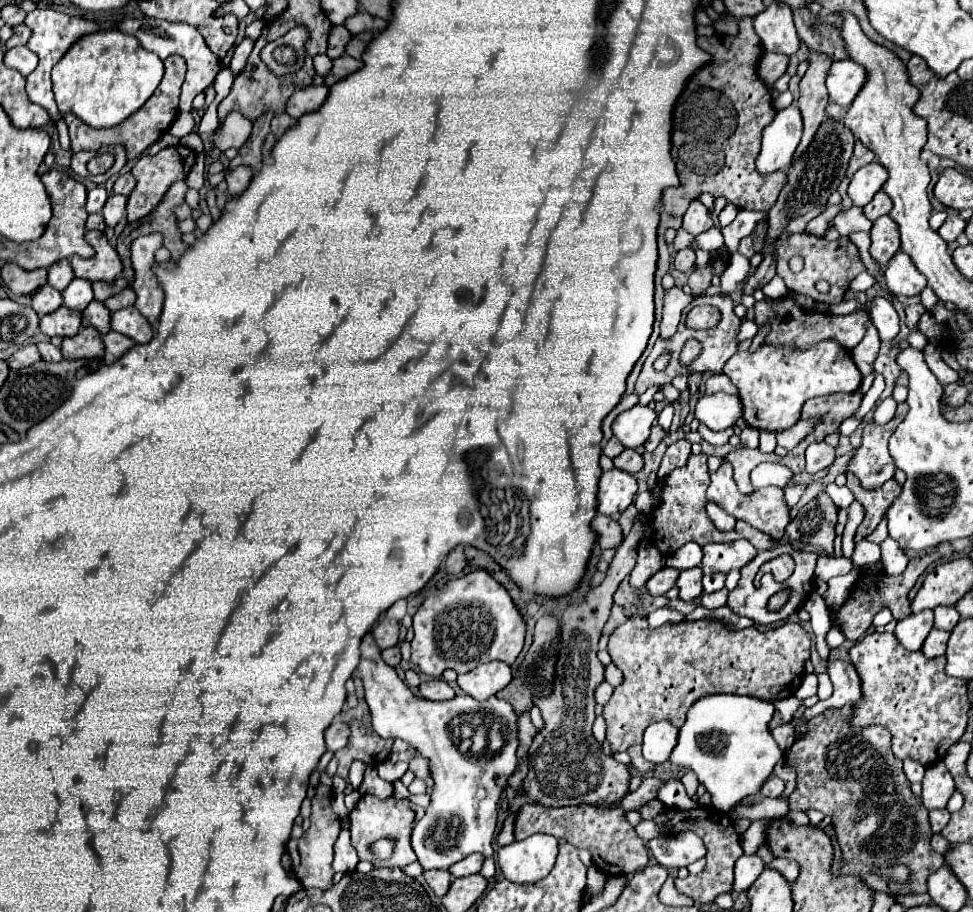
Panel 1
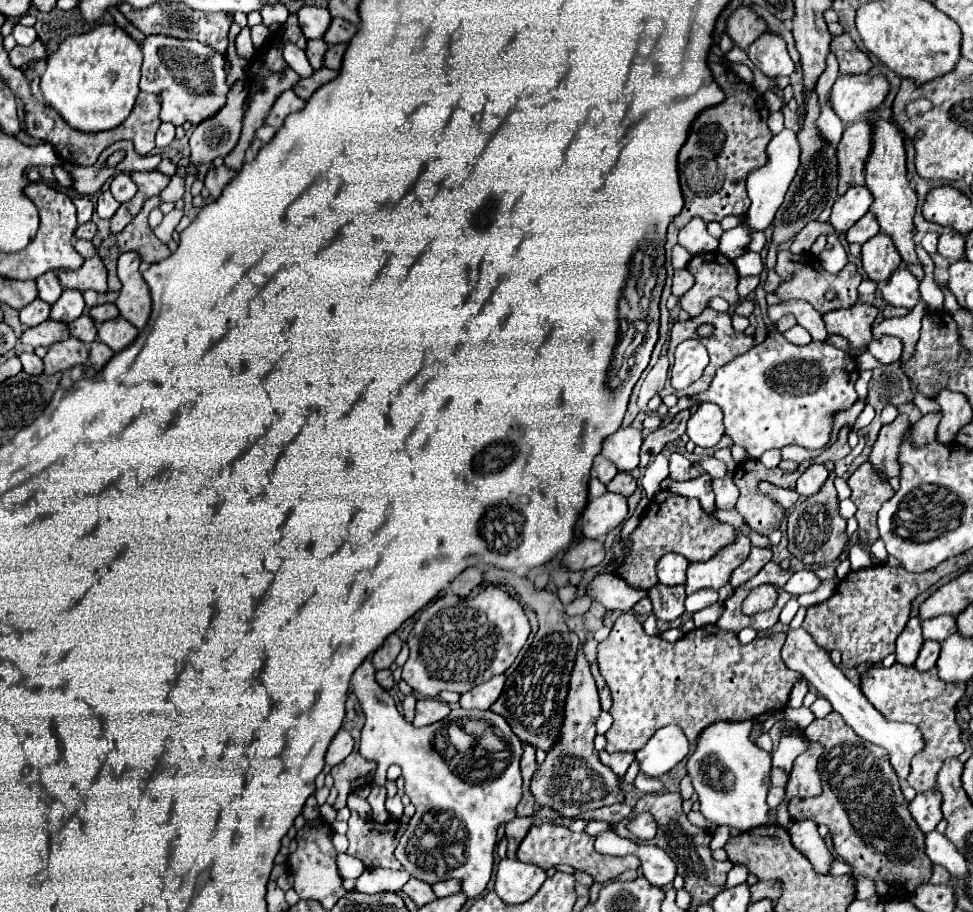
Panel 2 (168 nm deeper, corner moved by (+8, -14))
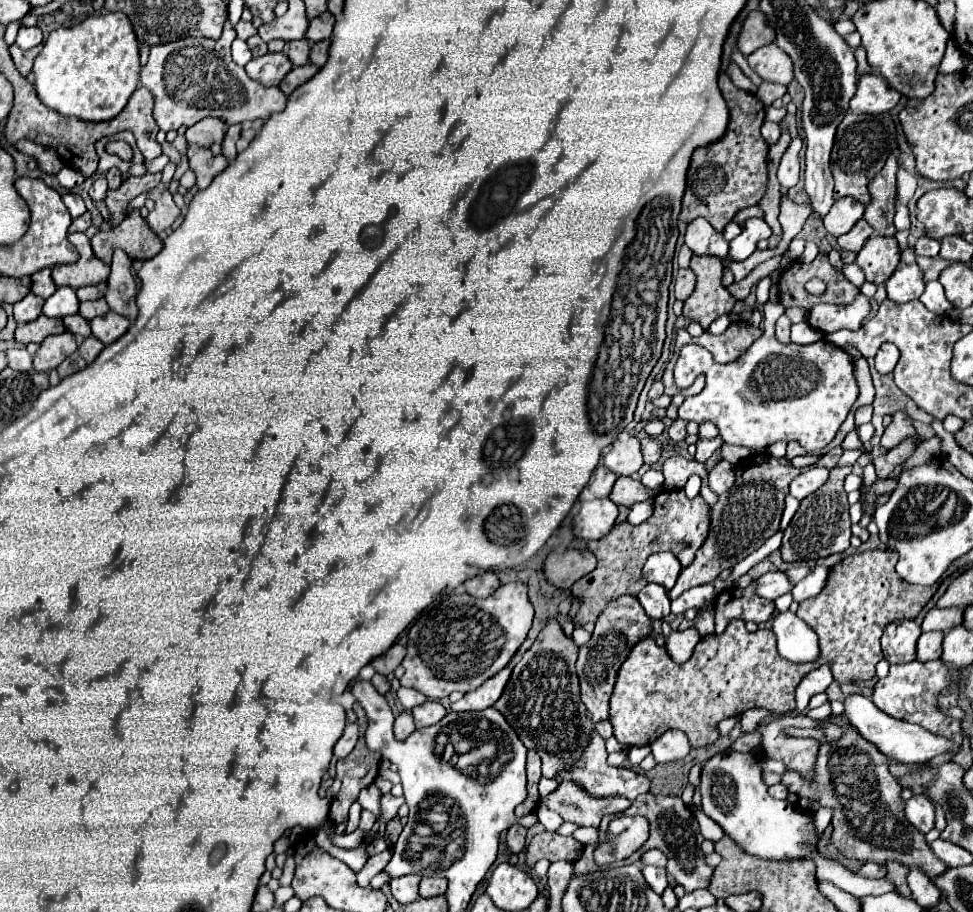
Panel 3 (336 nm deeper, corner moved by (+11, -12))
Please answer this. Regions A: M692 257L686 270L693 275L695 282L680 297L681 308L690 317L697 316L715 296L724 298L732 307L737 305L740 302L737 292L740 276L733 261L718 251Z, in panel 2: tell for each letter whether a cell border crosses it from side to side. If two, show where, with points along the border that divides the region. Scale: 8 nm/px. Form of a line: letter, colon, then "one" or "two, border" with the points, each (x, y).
A: one

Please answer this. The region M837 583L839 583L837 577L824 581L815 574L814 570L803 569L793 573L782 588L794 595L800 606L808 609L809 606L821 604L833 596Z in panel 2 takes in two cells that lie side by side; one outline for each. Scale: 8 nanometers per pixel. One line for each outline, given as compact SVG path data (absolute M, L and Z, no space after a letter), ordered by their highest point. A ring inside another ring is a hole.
M803 569L793 573L793 576L786 581L782 588L791 595L799 596L801 594L814 592L822 586L824 580L815 574L814 570Z
M837 577L826 579L824 583L822 583L822 586L817 588L817 590L814 590L814 592L801 594L799 596L795 596L795 598L798 600L798 604L800 604L800 606L808 609L809 606L821 604L821 602L825 602L825 600L828 600L829 597L833 596L837 583L839 583Z

